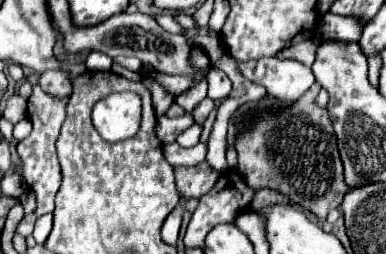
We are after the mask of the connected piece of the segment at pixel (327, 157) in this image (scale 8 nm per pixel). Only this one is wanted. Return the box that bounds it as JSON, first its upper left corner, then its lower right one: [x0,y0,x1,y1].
[236,84,348,222]

